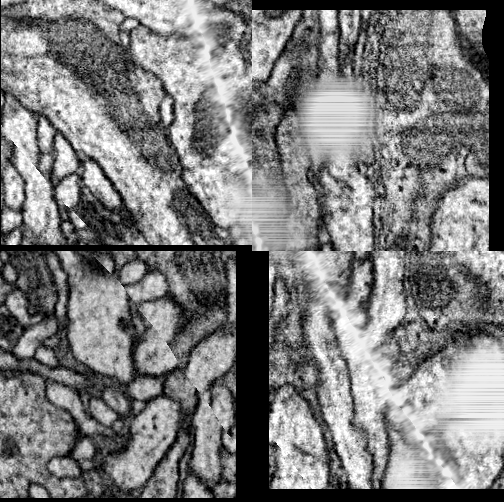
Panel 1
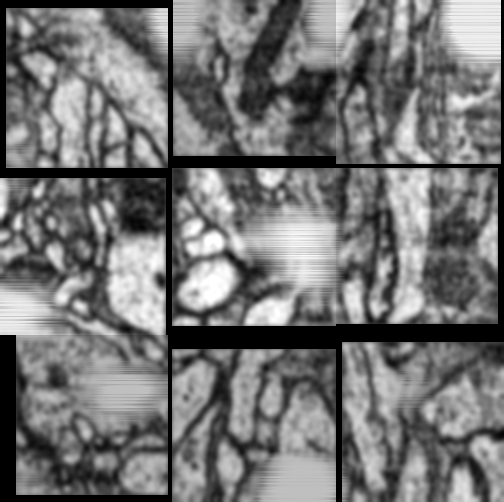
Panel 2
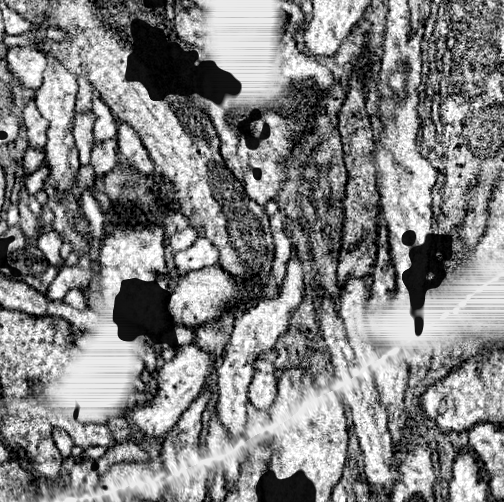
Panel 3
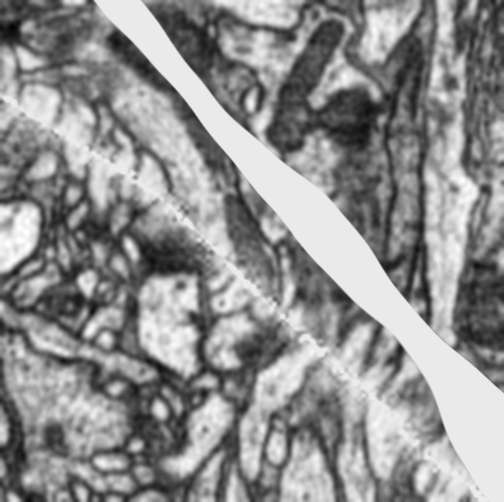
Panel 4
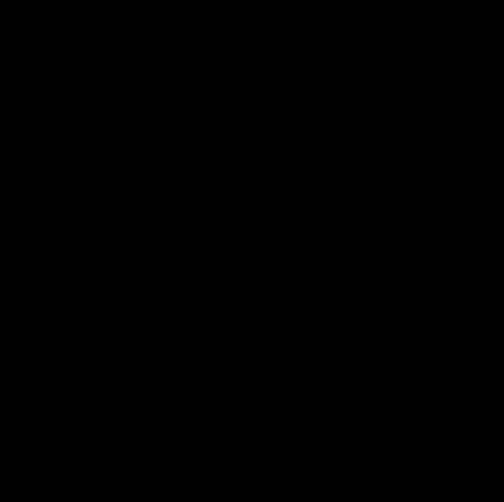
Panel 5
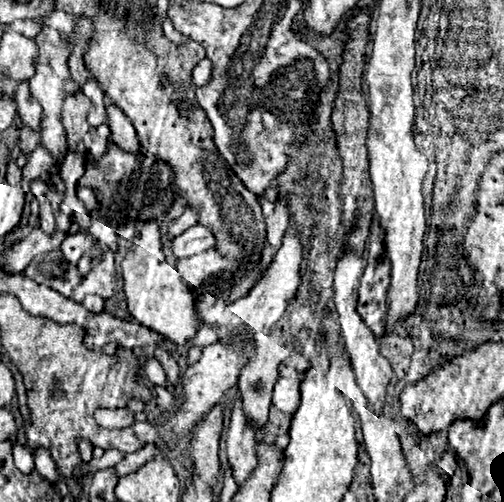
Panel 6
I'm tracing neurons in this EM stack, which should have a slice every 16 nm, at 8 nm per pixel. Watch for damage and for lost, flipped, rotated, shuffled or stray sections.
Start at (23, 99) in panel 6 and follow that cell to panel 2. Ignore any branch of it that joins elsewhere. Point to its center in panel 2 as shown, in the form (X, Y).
(49, 132)

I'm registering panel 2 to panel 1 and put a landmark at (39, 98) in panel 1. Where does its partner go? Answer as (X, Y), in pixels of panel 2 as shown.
(93, 66)

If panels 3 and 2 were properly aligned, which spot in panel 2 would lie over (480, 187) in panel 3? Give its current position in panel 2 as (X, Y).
(480, 172)

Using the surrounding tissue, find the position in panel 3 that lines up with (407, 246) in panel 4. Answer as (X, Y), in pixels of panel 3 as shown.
(368, 227)

